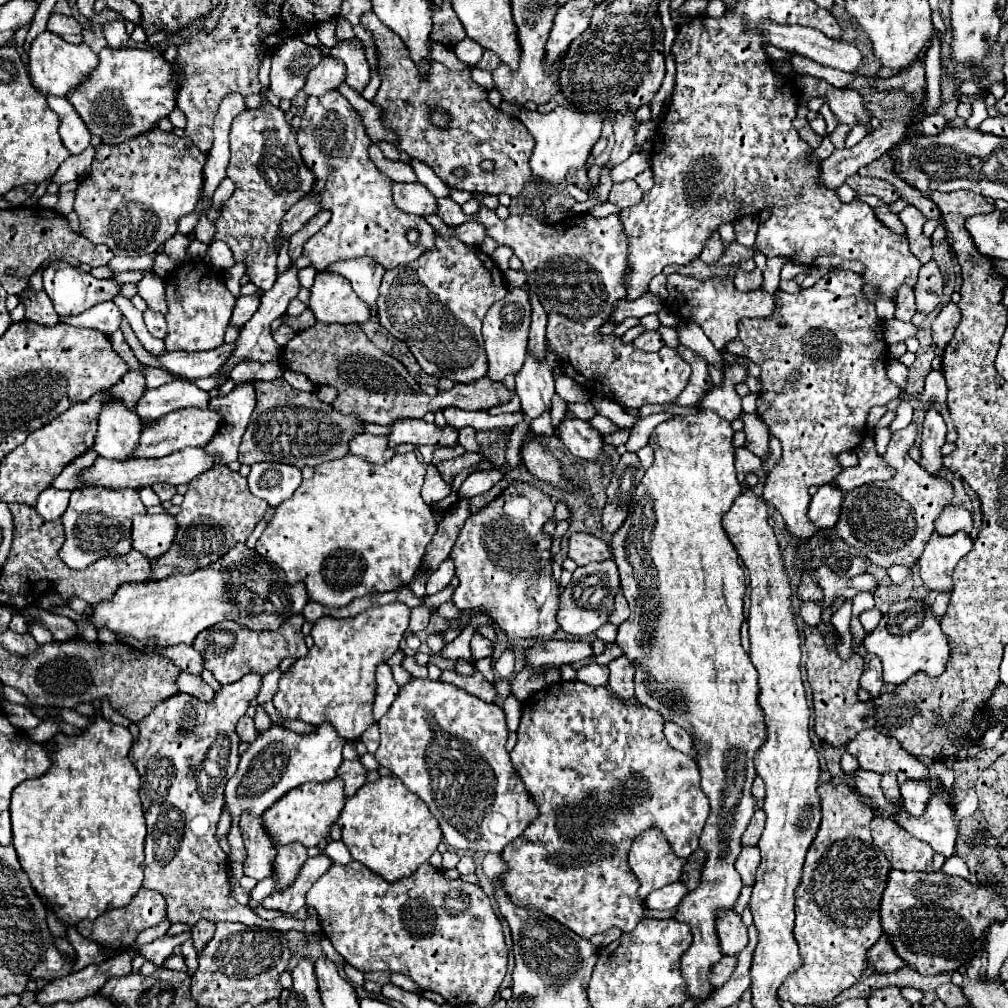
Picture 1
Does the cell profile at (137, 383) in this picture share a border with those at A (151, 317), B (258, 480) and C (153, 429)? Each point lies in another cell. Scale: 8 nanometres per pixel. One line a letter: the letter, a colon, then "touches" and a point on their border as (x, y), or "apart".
A: apart
B: apart
C: apart

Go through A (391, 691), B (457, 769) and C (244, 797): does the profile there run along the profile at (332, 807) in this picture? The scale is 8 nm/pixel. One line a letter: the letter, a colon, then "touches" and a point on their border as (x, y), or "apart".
A: apart
B: apart
C: touches (295, 788)

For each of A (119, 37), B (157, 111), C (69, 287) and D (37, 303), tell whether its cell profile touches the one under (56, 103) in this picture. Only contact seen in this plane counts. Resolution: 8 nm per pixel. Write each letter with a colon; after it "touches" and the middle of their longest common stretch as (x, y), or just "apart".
A: apart
B: touches (79, 115)
C: apart
D: apart

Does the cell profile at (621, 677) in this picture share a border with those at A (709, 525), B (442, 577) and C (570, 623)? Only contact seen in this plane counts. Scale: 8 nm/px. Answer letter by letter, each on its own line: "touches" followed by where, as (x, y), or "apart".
A: touches (634, 672)
B: apart
C: apart

